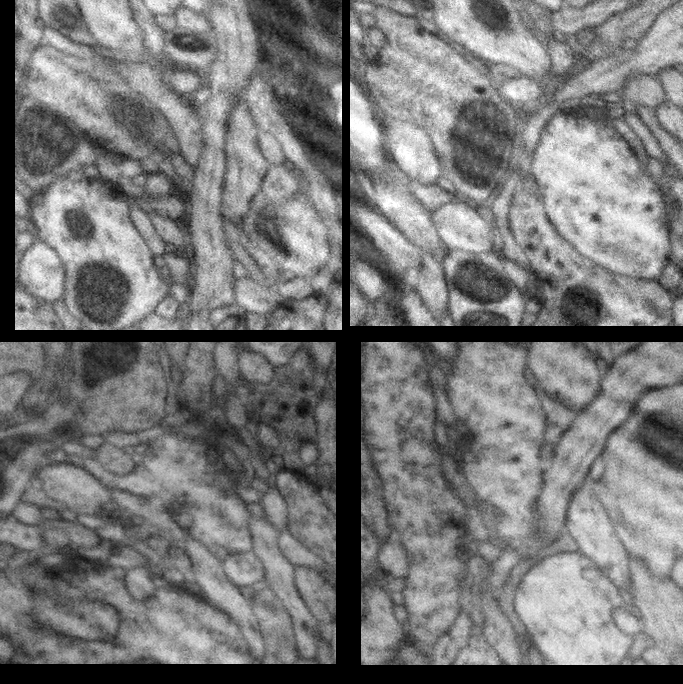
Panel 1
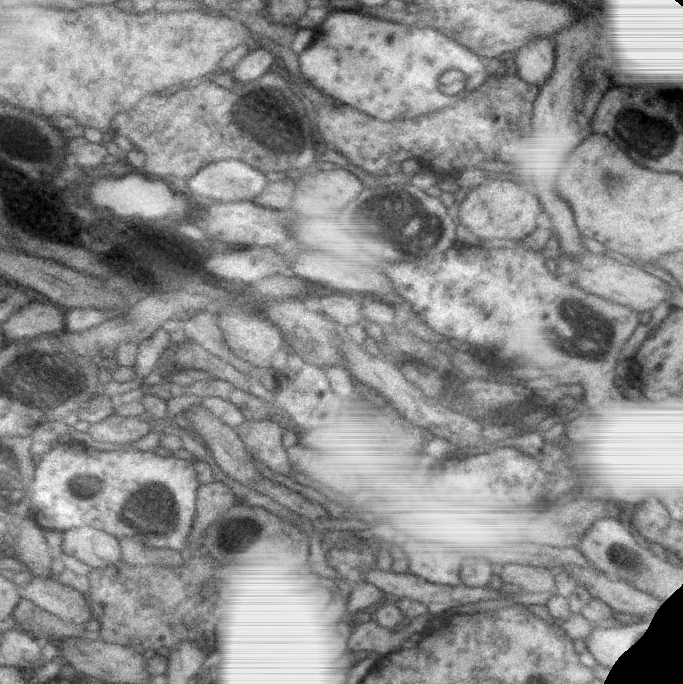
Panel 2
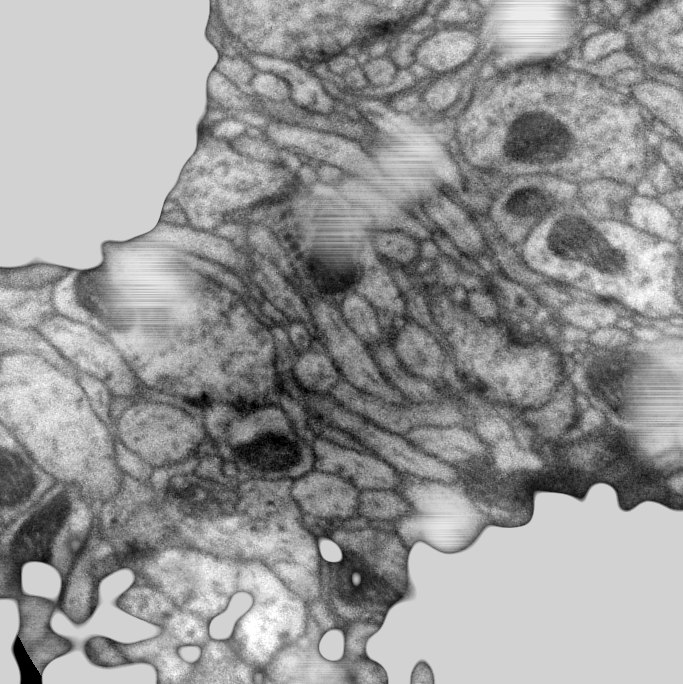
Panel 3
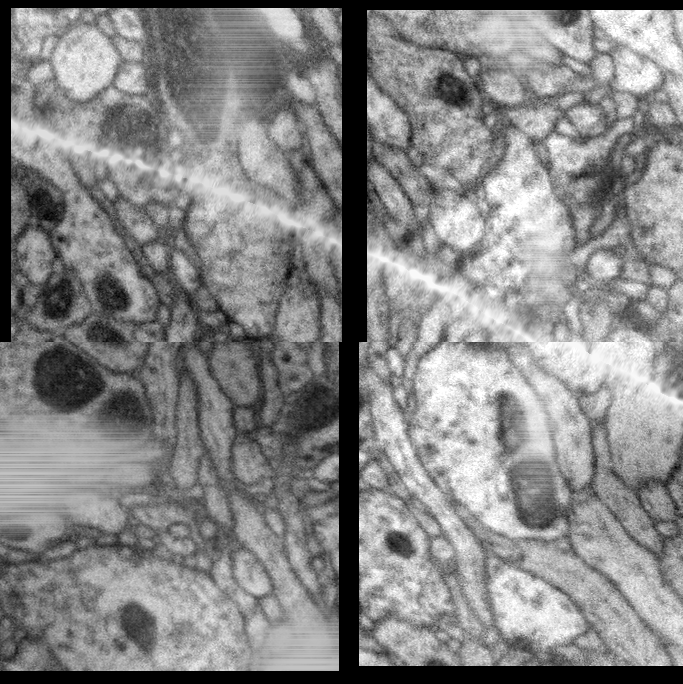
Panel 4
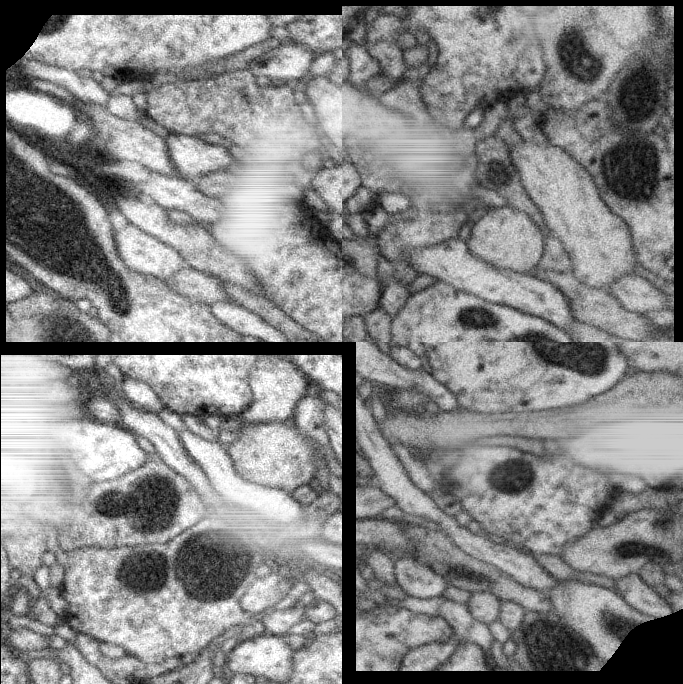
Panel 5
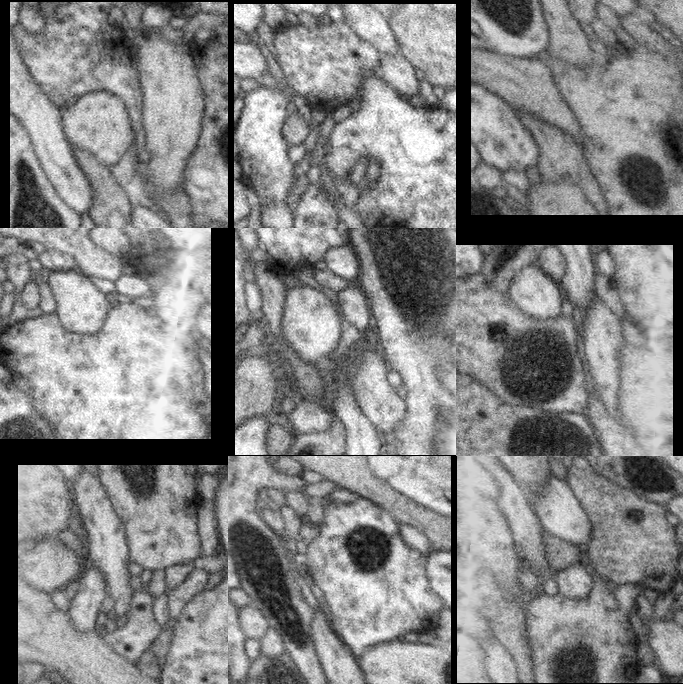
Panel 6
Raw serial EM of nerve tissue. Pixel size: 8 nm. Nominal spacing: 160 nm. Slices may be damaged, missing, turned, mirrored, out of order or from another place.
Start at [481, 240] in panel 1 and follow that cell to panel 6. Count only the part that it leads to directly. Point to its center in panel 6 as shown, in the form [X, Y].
[676, 649]

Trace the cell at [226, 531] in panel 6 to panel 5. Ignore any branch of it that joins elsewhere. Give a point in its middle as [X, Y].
[452, 261]

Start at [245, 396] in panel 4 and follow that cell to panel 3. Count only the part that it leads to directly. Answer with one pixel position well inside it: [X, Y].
[399, 247]

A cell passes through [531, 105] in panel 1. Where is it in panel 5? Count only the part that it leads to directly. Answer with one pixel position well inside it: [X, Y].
[289, 62]

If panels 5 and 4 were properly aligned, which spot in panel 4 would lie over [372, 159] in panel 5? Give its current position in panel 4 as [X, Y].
[504, 225]

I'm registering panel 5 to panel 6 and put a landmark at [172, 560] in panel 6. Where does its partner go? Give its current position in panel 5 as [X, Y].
[357, 316]

